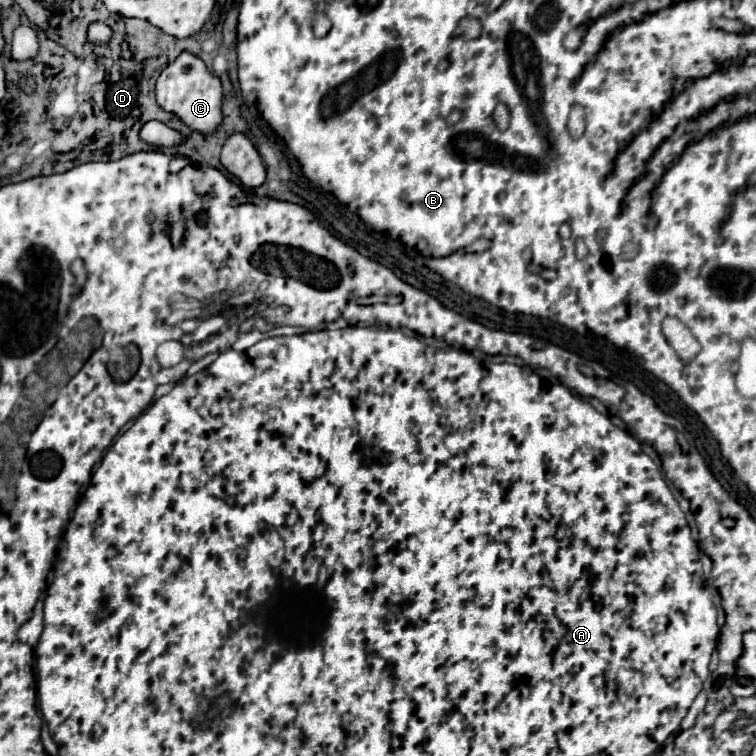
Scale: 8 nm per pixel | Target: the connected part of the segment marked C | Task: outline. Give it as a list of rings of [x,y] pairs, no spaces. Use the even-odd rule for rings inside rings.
[[[182,52],[172,64],[168,64],[156,80],[156,100],[166,110],[176,114],[192,132],[218,132],[222,126],[222,84],[214,76],[204,60],[190,52]]]

